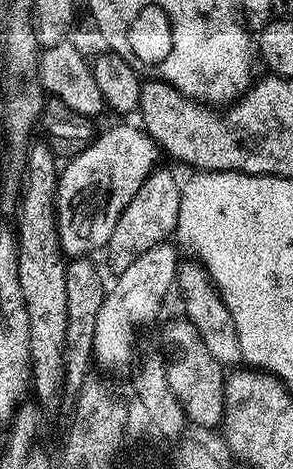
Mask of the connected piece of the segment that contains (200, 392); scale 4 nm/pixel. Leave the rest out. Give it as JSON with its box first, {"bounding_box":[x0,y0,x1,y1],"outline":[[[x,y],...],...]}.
{"bounding_box":[160,316,226,430],"outline":[[[185,316],[172,318],[160,330],[160,346],[166,380],[170,384],[170,392],[182,404],[182,412],[189,423],[205,426],[212,430],[221,425],[224,419],[224,380],[226,370],[218,360],[210,354],[205,341],[198,334],[197,328]]]}

